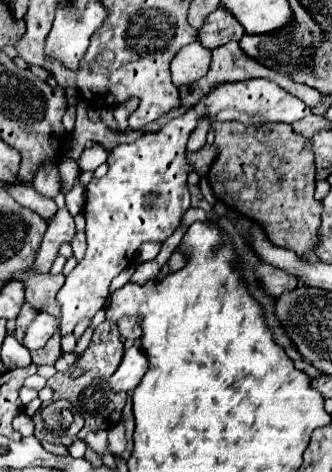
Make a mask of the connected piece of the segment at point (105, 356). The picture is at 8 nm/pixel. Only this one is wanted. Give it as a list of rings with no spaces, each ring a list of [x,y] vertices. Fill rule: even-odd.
[[[105,321],[101,323],[95,331],[93,331],[93,337],[91,337],[91,345],[89,349],[79,357],[79,363],[81,367],[87,369],[87,373],[79,379],[69,379],[69,375],[65,373],[57,373],[55,375],[55,381],[57,381],[57,387],[53,393],[53,401],[55,399],[69,399],[73,401],[73,405],[81,411],[83,417],[87,419],[101,419],[99,427],[101,429],[111,429],[115,427],[119,421],[121,421],[121,409],[125,405],[125,397],[127,393],[113,393],[111,387],[109,387],[109,377],[115,373],[115,369],[119,367],[121,363],[121,357],[123,357],[123,343],[119,341],[119,331],[117,331],[117,325],[111,323],[111,321]]]

